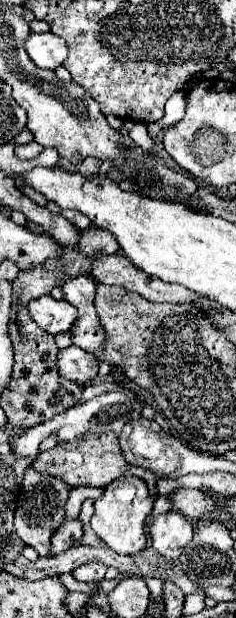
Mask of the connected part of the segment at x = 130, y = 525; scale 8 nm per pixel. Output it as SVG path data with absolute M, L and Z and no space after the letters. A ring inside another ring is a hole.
M121 477L105 485L103 495L95 501L95 513L91 527L97 537L121 555L133 555L145 549L145 517L153 509L153 497L147 491L147 483L139 477Z

